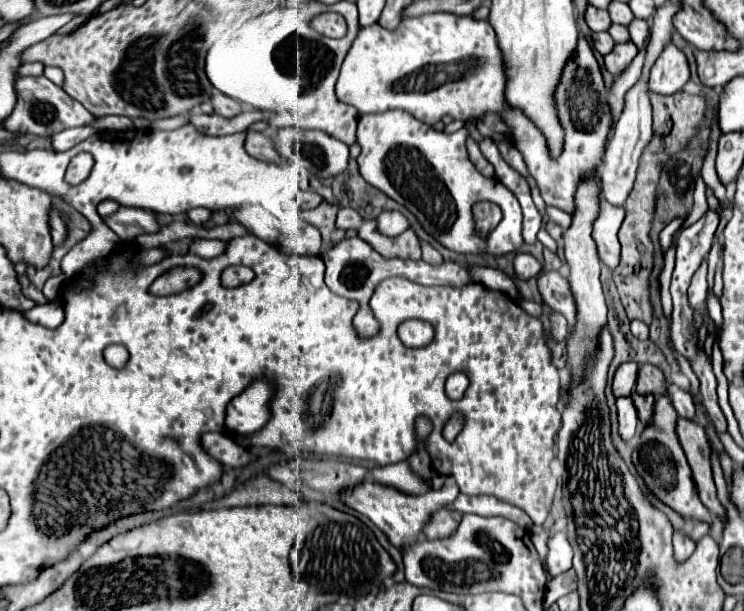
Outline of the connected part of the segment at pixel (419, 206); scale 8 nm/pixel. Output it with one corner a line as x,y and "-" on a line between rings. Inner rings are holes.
403,109
361,115
357,127
357,143
363,147
363,153
359,155
357,163
367,183
371,183
397,203
405,205
419,219
423,229
433,235
443,247
457,253
513,253
525,243
521,235
521,205
503,183
499,183
495,177
485,179
475,169
465,147
467,139
467,127
455,133
435,131
-
475,201
497,203
503,211
503,221
485,241
479,239
473,231
475,223
471,207

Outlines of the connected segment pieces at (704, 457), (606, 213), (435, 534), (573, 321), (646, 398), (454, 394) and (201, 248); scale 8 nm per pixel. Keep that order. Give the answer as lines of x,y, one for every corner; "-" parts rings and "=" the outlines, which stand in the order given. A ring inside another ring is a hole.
689,419
677,421
677,435
681,441
681,447
687,455
689,467
693,471
693,479
699,491
701,503
715,515
719,515
725,521
725,511
717,499
715,483
713,483
713,471
711,471
711,445
705,435
705,429
=
599,193
599,215
593,221
593,239
599,249
601,261
615,269
619,263
619,239
617,233
625,219
625,209
611,205
603,193
=
455,509
449,511
437,511
437,515
433,515
433,519
429,521
429,527
425,527
425,537
427,539
445,539
451,537
459,523
461,523
461,513
=
545,271
539,277
539,291
543,295
543,301
567,319
569,333
573,333
577,327
577,305
573,301
569,281
557,271
=
633,393
633,401
637,403
637,413
639,413
639,421
647,427
653,419
653,405
655,405
655,397
653,395
637,395
=
453,373
453,375
449,375
449,379
447,379
445,391
449,393
451,399
461,399
461,395
463,395
465,389
467,389
467,383
469,383
467,375
463,375
463,373
=
198,239
190,247
190,252
203,257
203,259
215,259
221,253
225,253
225,249
227,249
227,241

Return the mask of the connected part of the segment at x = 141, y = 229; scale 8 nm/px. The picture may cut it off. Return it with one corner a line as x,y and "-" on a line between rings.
119,207
115,215
105,219
105,223
117,233
117,235
129,235
137,237
143,233
155,233
159,231
159,223
155,213
143,211
139,207

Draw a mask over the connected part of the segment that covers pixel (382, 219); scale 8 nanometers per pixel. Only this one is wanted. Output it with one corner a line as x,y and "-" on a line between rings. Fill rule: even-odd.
383,211
379,217
377,217
377,227
383,235
389,235
389,237
395,237
399,233
403,233
405,229
409,229
409,221
403,213
399,211

